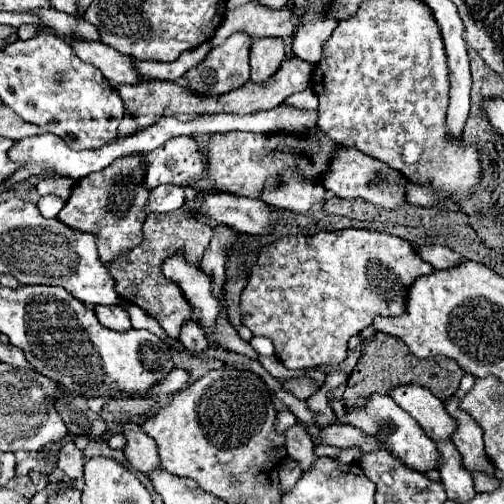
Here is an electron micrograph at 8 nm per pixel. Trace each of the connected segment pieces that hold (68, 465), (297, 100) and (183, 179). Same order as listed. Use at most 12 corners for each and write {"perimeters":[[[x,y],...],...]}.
{"perimeters":[[[64,443],[58,453],[58,469],[78,489],[84,487],[82,451]],[[304,89],[288,97],[290,105],[318,109],[316,93]],[[192,137],[144,155],[146,185],[188,187],[206,171]]]}

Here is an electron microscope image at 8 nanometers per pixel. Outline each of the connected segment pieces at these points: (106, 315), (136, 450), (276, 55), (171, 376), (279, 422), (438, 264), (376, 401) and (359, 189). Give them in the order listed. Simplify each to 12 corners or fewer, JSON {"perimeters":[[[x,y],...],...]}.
{"perimeters":[[[96,305],[98,321],[114,331],[130,329],[120,305]],[[124,423],[124,455],[144,475],[160,469],[156,443]],[[280,37],[256,39],[250,79],[268,81],[284,57]],[[172,369],[148,393],[174,395],[188,383],[184,369]],[[290,411],[276,415],[274,431],[284,433],[296,423]],[[422,245],[416,253],[434,269],[448,269],[462,259],[448,247]],[[372,393],[338,421],[376,437],[420,473],[436,443],[390,395]],[[340,149],[324,187],[386,209],[404,203],[402,173]]]}

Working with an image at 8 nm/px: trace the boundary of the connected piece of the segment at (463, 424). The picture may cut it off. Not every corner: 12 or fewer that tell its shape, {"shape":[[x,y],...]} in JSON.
{"shape":[[460,397],[444,407],[456,417],[452,443],[468,471],[492,475],[480,425],[460,409]]}

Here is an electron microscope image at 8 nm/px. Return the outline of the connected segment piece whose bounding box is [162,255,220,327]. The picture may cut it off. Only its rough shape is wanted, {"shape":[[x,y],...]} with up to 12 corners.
{"shape":[[170,257],[164,275],[176,281],[196,309],[196,321],[212,327],[218,301],[200,267]]}

